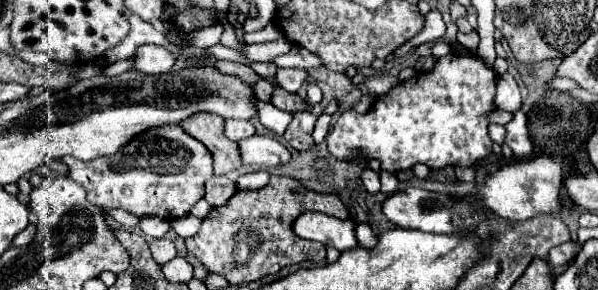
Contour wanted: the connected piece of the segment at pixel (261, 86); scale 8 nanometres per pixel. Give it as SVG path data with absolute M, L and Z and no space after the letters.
M260 78L253 89L260 100L271 103L271 94L274 88L267 81Z

